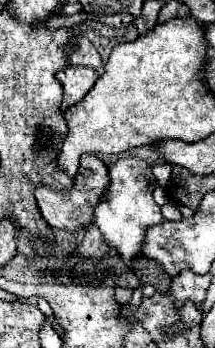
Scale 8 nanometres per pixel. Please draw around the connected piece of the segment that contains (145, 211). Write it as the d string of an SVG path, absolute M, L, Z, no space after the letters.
M122 157L116 163L108 165L108 177L110 185L106 189L106 195L102 195L100 203L94 209L94 223L100 227L106 243L130 261L142 251L146 229L150 225L156 225L156 221L164 221L160 207L152 199L156 179L150 165L140 157Z

